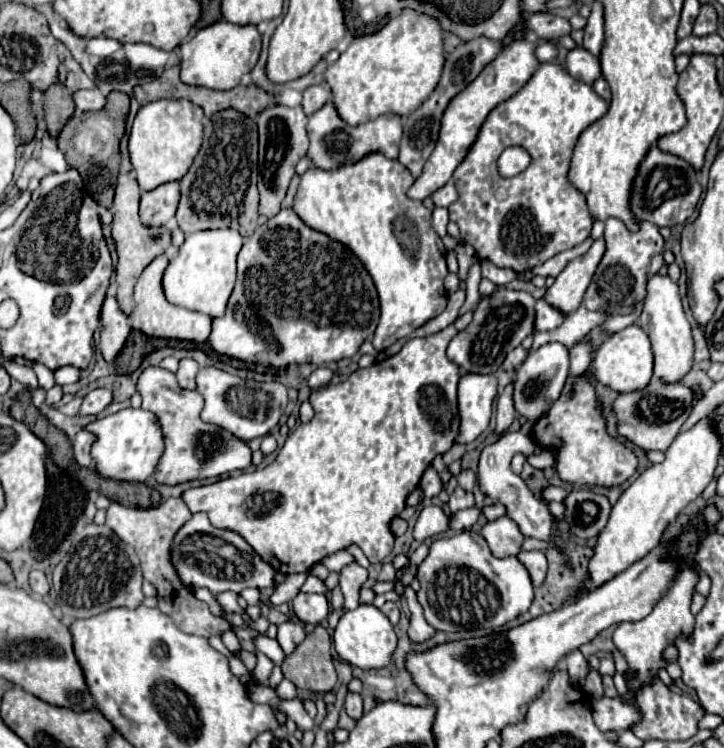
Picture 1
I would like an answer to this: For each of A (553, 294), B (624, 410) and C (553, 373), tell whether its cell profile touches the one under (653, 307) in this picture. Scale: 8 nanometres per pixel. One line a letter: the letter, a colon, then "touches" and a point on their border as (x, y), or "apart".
A: apart
B: touches (663, 381)
C: apart

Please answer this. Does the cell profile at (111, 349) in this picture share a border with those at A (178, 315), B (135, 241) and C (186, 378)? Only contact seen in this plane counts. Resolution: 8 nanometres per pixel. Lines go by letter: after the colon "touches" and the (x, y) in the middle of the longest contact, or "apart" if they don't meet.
A: touches (130, 322)
B: touches (120, 308)
C: apart

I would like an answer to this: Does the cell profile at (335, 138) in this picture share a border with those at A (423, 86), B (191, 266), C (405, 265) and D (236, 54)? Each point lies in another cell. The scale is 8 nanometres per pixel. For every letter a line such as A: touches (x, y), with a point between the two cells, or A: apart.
A: touches (366, 120)
B: apart
C: touches (355, 161)
D: apart

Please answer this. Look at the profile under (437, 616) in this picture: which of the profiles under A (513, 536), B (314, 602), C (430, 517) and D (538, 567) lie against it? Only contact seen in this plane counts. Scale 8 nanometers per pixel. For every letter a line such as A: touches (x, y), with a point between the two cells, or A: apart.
A: touches (491, 551)
B: apart
C: touches (438, 536)
D: touches (527, 571)

